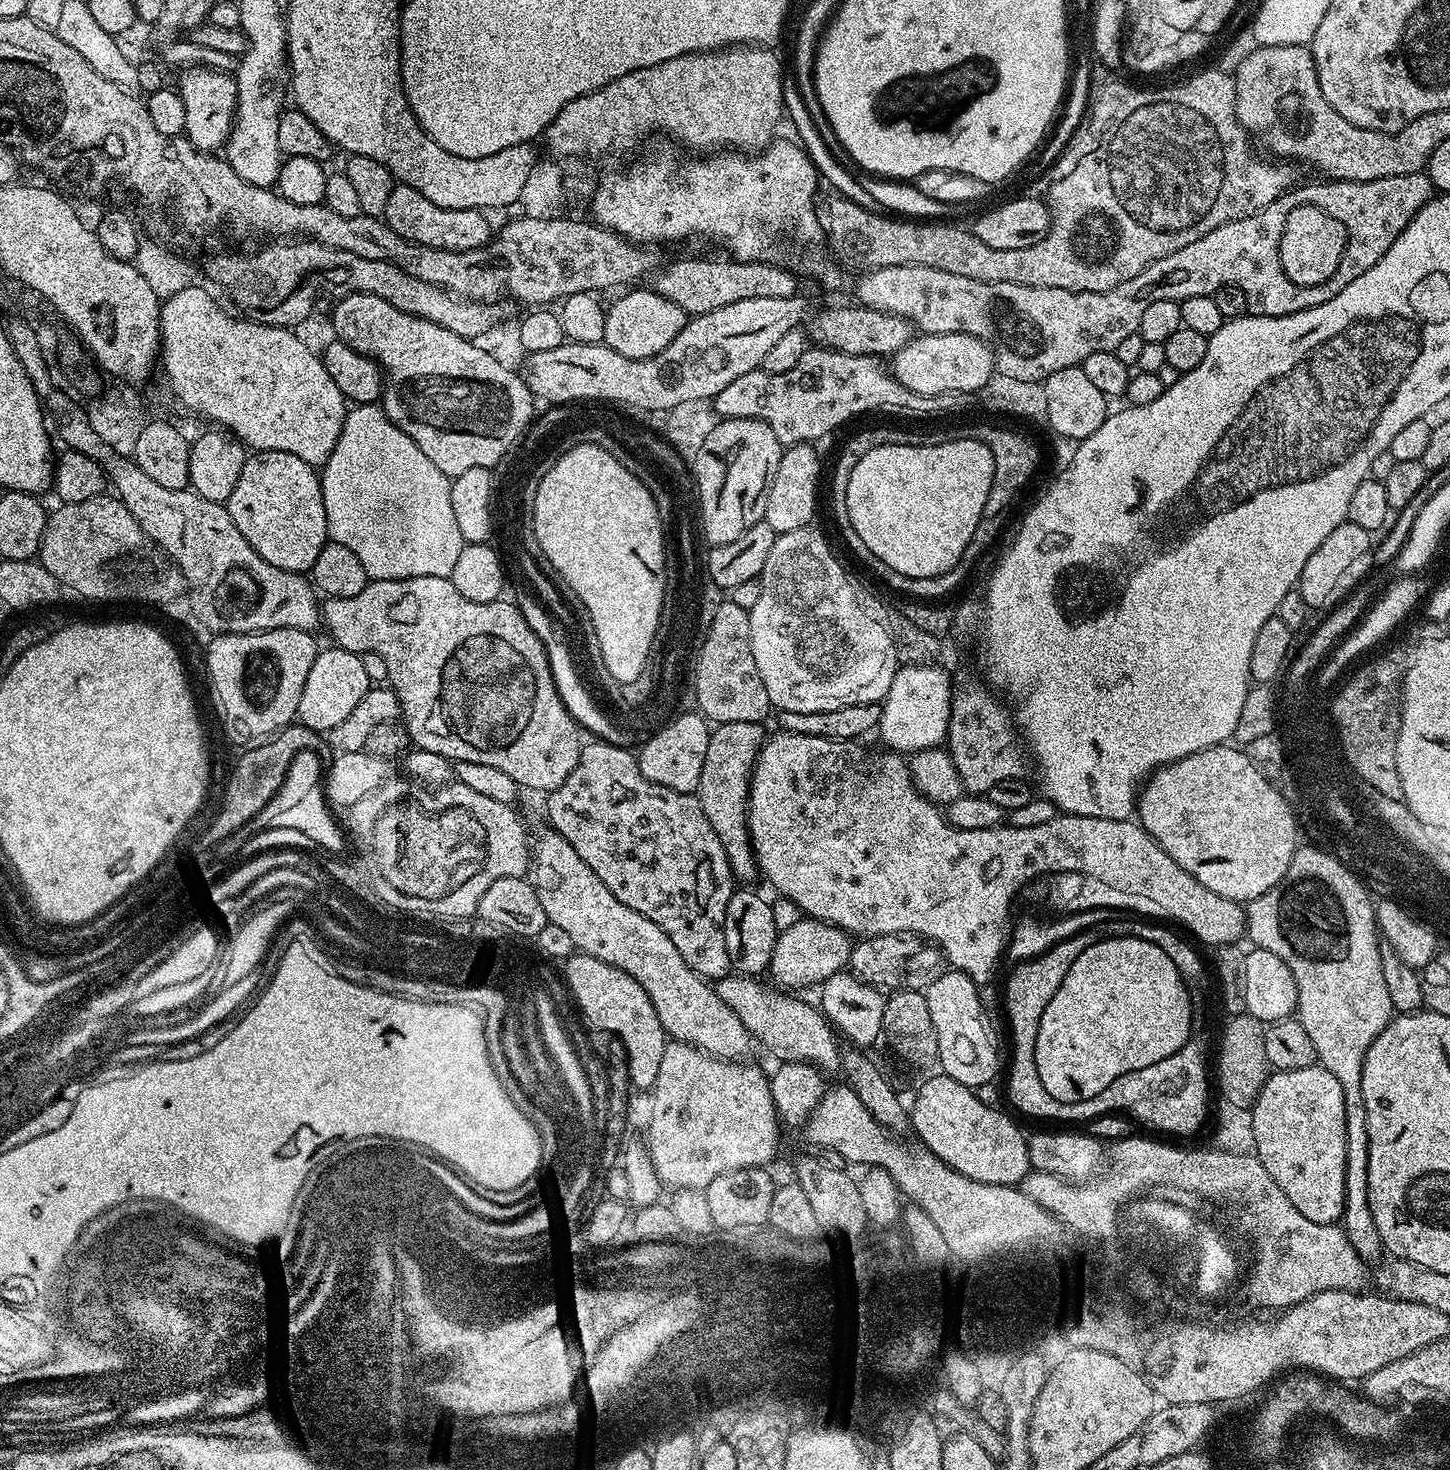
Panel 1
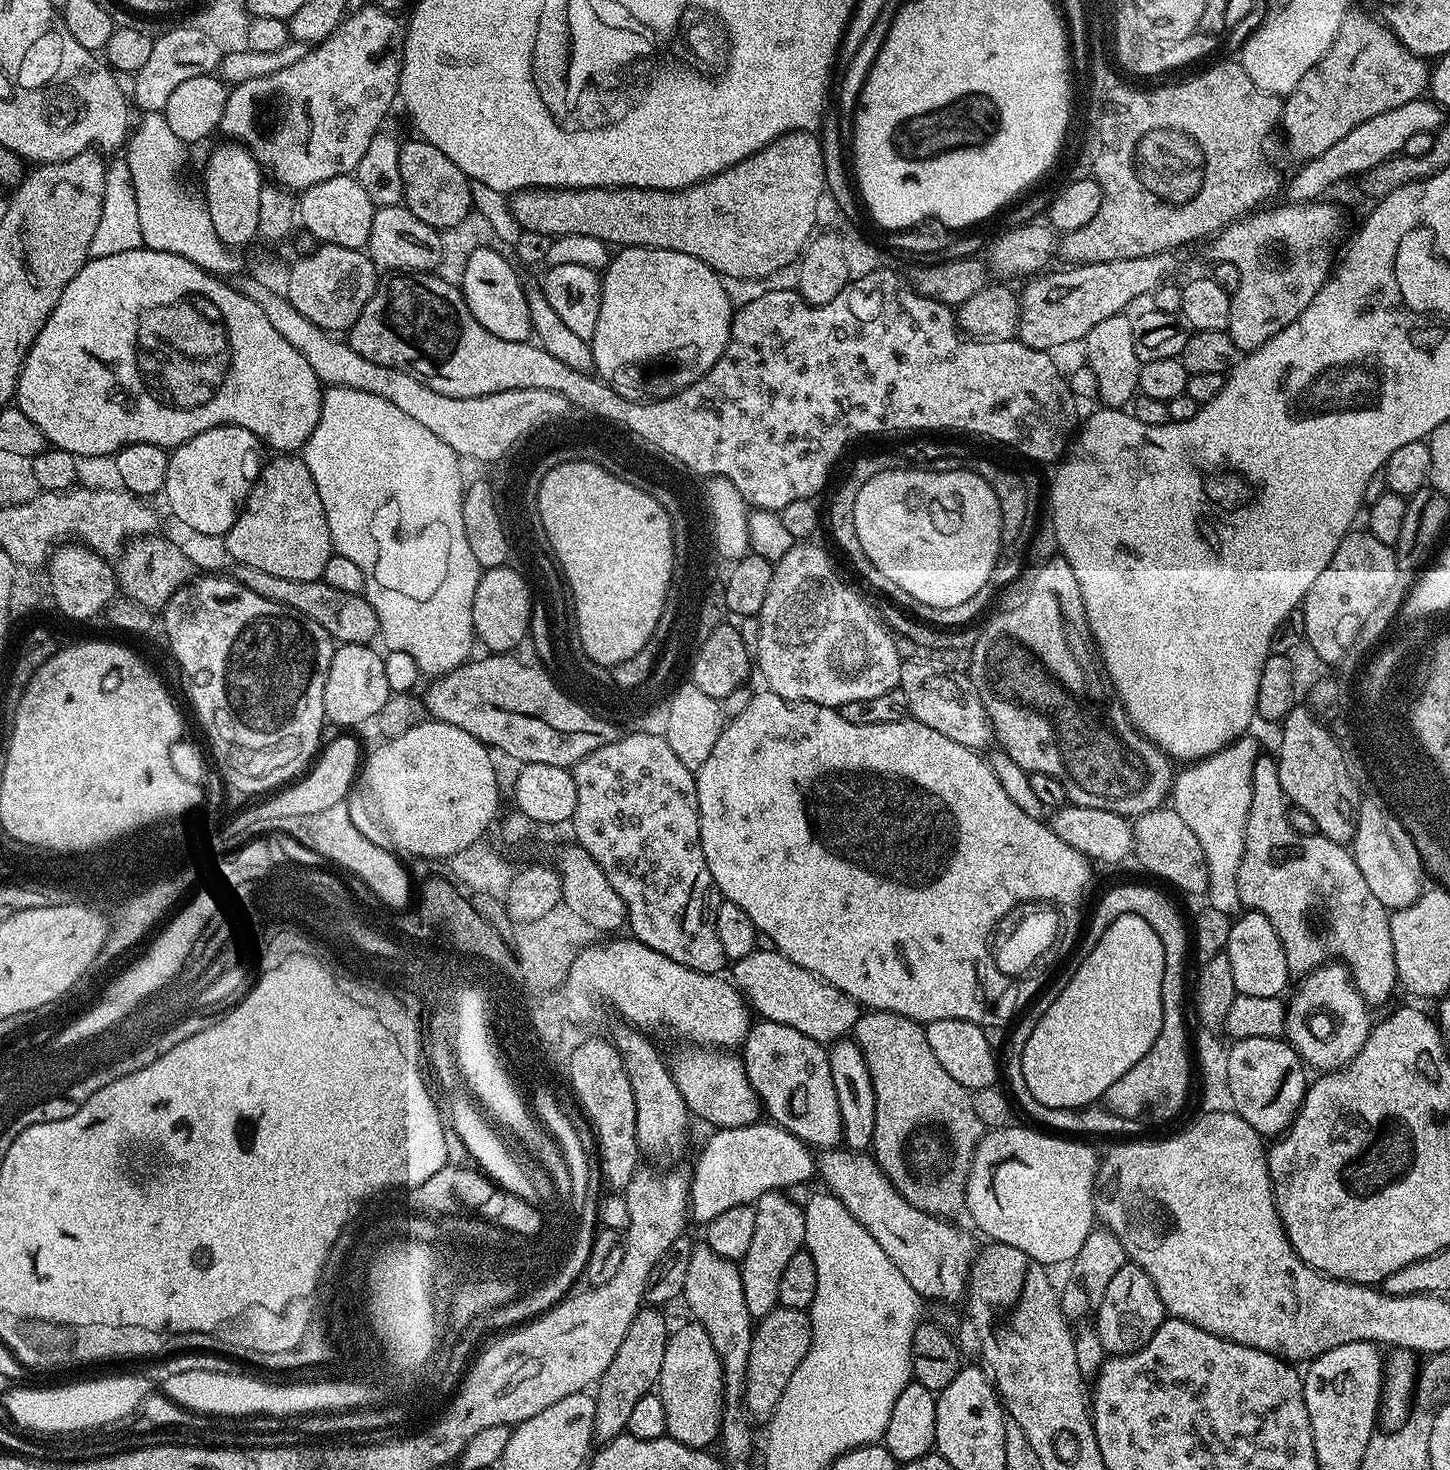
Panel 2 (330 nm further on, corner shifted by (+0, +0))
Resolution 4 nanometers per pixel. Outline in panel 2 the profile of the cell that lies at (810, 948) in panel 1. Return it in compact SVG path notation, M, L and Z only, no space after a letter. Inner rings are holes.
M620 938L609 939L609 944L581 947L568 970L569 986L583 988L589 998L605 1000L622 1021L637 1030L662 1024L673 1028L684 1039L681 1041L696 1046L736 1050L743 1045L754 1016L731 979L690 970L634 938L616 939Z

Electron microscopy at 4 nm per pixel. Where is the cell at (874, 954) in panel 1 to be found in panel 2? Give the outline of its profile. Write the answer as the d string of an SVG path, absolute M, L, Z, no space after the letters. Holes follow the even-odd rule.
M755 951L735 961L731 967L732 983L759 1019L790 1026L790 1030L798 1030L798 1034L806 1034L806 1038L814 1038L822 1045L828 1046L847 1037L862 1015L861 1005L854 998L828 984L820 976L815 976L810 970L790 962L790 958L781 952Z

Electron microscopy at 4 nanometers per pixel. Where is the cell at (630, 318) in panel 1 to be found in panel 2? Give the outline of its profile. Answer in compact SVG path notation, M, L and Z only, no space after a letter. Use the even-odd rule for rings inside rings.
M621 247L617 256L609 259L608 267L603 269L602 283L600 286L600 309L598 310L598 326L594 326L594 334L591 338L592 363L594 372L605 384L611 384L617 392L631 394L636 398L651 398L662 400L671 396L673 392L690 384L696 384L718 362L728 345L728 339L732 333L732 318L734 315L734 303L728 297L724 289L725 281L720 273L715 272L706 262L698 258L690 258L690 254L678 254L678 250L662 250L661 248L629 248Z

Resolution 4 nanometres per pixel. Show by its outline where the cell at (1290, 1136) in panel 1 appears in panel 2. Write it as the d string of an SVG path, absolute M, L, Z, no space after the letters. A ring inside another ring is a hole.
M1242 1038L1232 1040L1227 1047L1227 1073L1236 1115L1250 1122L1261 1138L1276 1138L1287 1132L1310 1083L1309 1077L1304 1077L1306 1065L1299 1054L1284 1038Z

